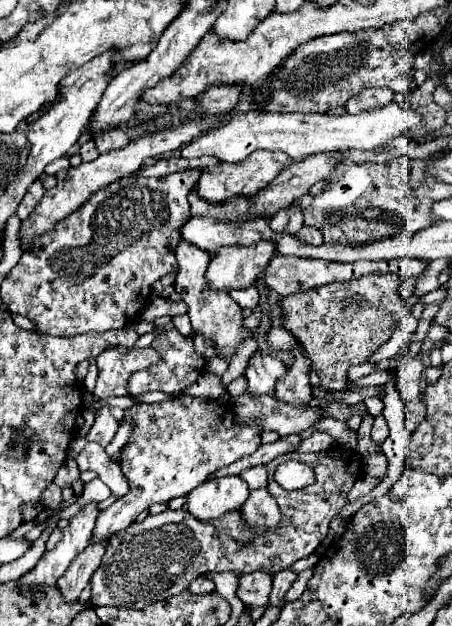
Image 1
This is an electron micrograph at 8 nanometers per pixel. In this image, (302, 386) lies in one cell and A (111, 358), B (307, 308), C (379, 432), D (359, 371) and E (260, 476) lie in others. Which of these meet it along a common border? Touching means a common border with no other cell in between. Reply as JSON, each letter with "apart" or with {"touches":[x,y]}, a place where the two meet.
{"A":"apart","B":{"touches":[305,353]},"C":"apart","D":"apart","E":"apart"}

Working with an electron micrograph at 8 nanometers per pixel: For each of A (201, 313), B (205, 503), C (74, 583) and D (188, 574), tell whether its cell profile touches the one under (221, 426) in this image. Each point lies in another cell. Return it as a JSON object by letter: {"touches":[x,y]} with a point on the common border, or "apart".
{"A":"apart","B":{"touches":[198,485]},"C":{"touches":[99,541]},"D":{"touches":[121,530]}}

